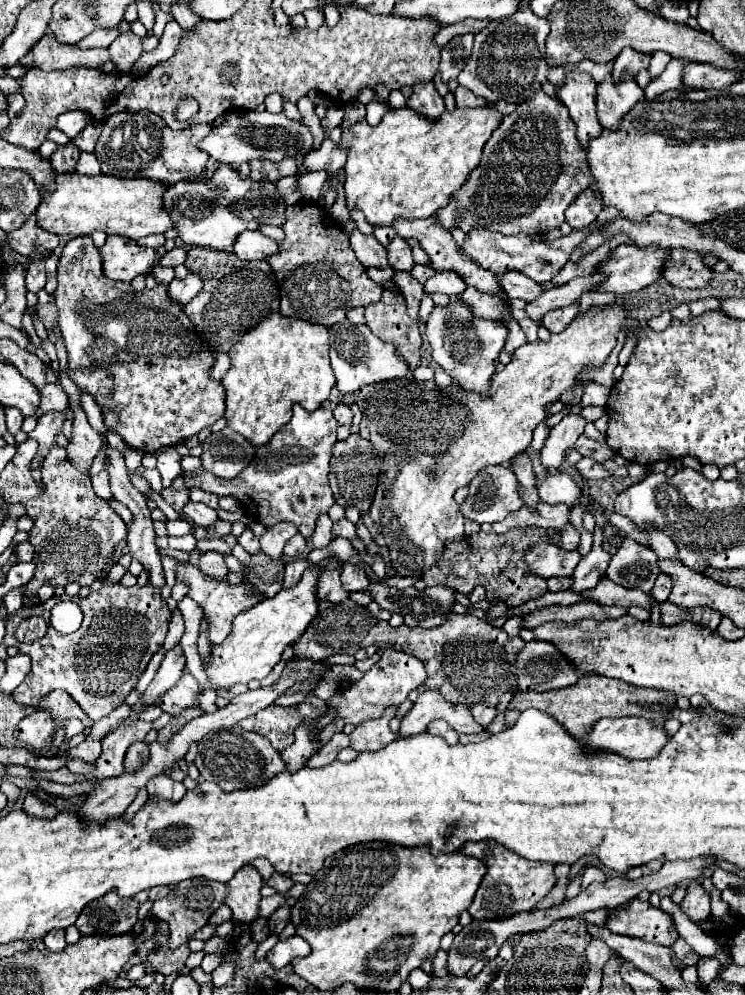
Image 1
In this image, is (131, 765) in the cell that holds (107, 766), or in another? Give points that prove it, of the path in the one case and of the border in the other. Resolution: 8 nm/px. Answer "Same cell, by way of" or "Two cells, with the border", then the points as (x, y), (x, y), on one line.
Two cells, with the border (125, 770), (123, 762), (128, 747), (130, 747), (130, 745), (132, 745), (132, 743), (135, 743), (136, 741), (144, 740)

